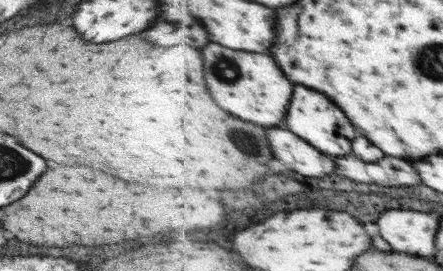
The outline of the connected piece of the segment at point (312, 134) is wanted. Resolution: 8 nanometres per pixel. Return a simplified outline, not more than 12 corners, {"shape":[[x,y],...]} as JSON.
{"shape":[[295,86],[287,128],[331,157],[357,132],[321,92]]}

